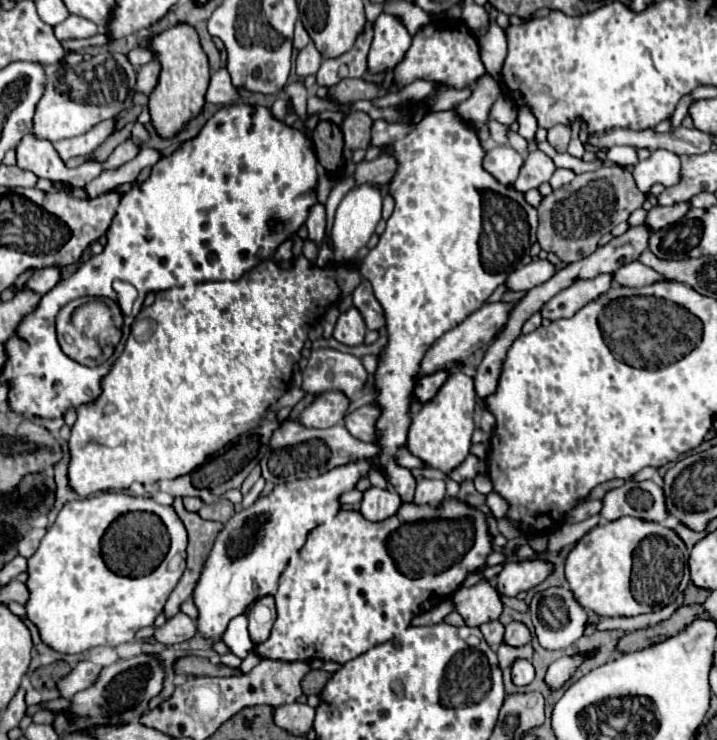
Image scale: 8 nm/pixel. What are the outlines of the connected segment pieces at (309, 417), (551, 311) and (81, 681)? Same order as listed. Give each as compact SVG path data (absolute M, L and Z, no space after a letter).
M338 390L322 392L314 396L314 400L300 412L298 418L300 422L304 422L304 426L328 428L338 424L340 418L344 418L348 406L350 406L350 398L344 392Z
M600 274L600 276L590 278L590 280L576 280L572 286L564 288L556 296L552 296L540 308L540 314L548 320L572 318L588 302L592 302L600 294L608 292L612 288L612 284L614 284L614 280L612 280L610 274Z
M78 662L66 678L56 682L58 696L60 698L72 698L76 692L88 688L96 680L98 672L100 672L100 666L96 666L92 662Z

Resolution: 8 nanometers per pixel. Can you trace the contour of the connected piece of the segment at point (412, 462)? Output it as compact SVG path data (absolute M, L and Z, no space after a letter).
M400 448L400 450L398 450L396 460L398 460L398 464L402 464L404 468L422 468L422 466L424 466L424 464L420 462L420 458L412 456L406 448Z

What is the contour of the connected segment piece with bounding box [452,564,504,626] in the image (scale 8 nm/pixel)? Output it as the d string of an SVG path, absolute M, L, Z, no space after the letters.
M504 564L484 568L482 578L474 586L462 586L454 594L454 608L468 626L482 626L486 622L498 620L502 614L502 600L494 588L494 578L502 566Z

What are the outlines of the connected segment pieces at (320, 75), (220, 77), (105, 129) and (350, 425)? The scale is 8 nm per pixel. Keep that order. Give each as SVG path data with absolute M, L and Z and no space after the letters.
M366 24L364 32L356 38L356 44L350 52L340 58L328 58L322 62L316 72L318 86L334 86L340 78L360 78L366 74L366 56L372 44L372 24Z
M220 68L216 74L212 74L210 86L208 86L208 92L206 92L206 102L212 102L212 104L230 104L230 102L236 102L238 98L240 98L240 94L234 88L228 70Z
M116 120L100 122L92 130L88 130L88 134L80 134L76 138L60 140L60 142L54 144L54 148L58 150L58 154L60 154L62 160L68 160L70 156L90 154L94 148L98 148L114 132L114 124L116 124Z
M370 404L366 406L360 406L356 410L352 410L346 418L344 418L344 426L346 430L362 440L362 442L374 442L376 440L376 432L374 432L374 424L376 424L376 418L378 418L378 410Z

